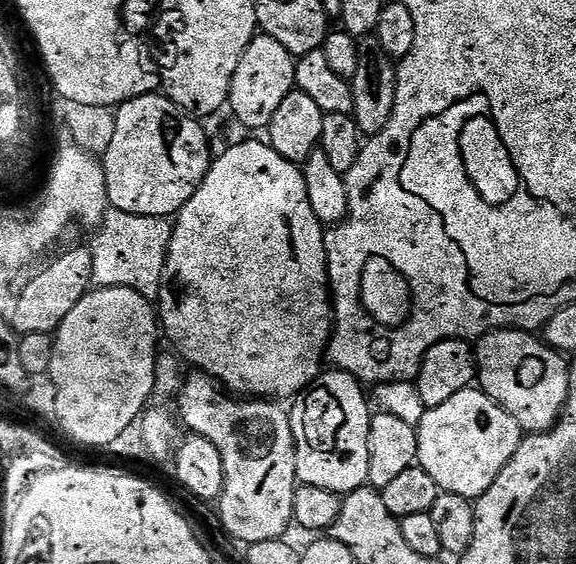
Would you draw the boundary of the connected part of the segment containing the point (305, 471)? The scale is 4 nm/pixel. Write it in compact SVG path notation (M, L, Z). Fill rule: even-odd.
M321 372L314 384L291 406L292 434L296 440L296 480L341 495L363 489L370 475L370 423L373 410L364 398L365 386L349 373Z

